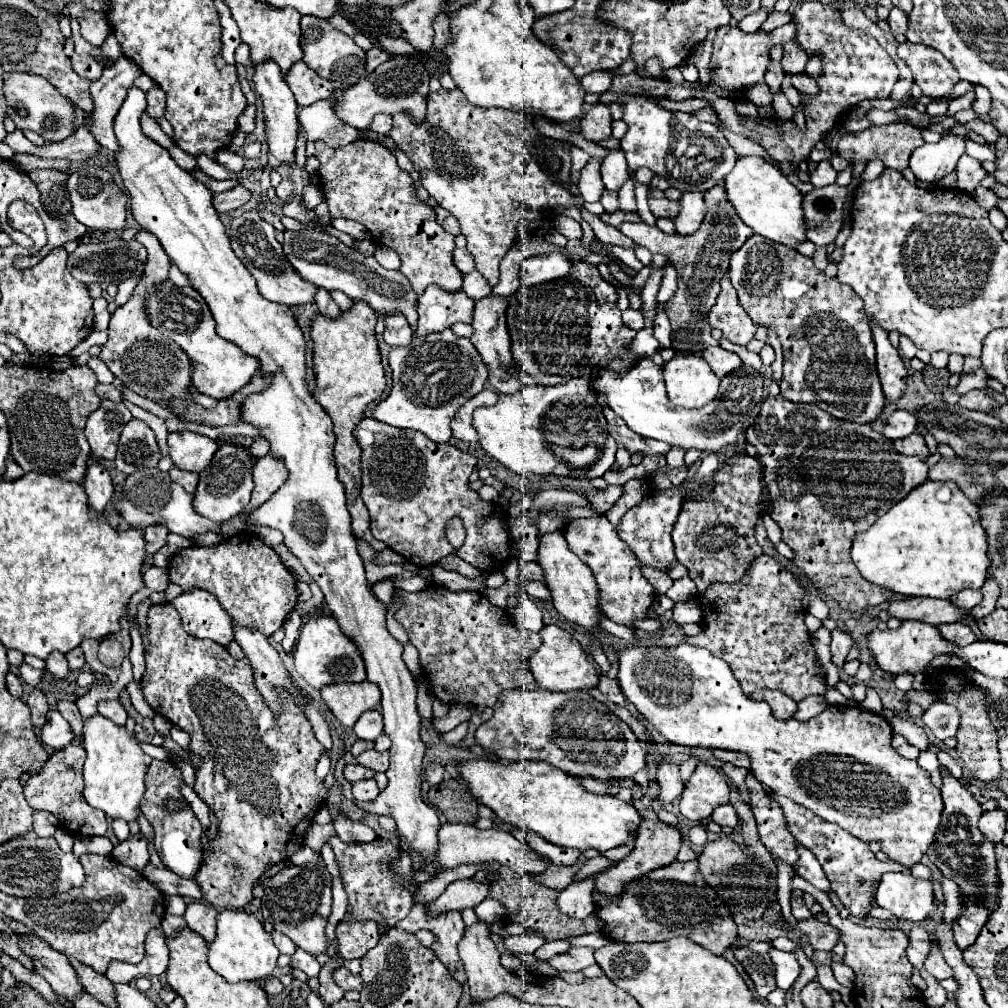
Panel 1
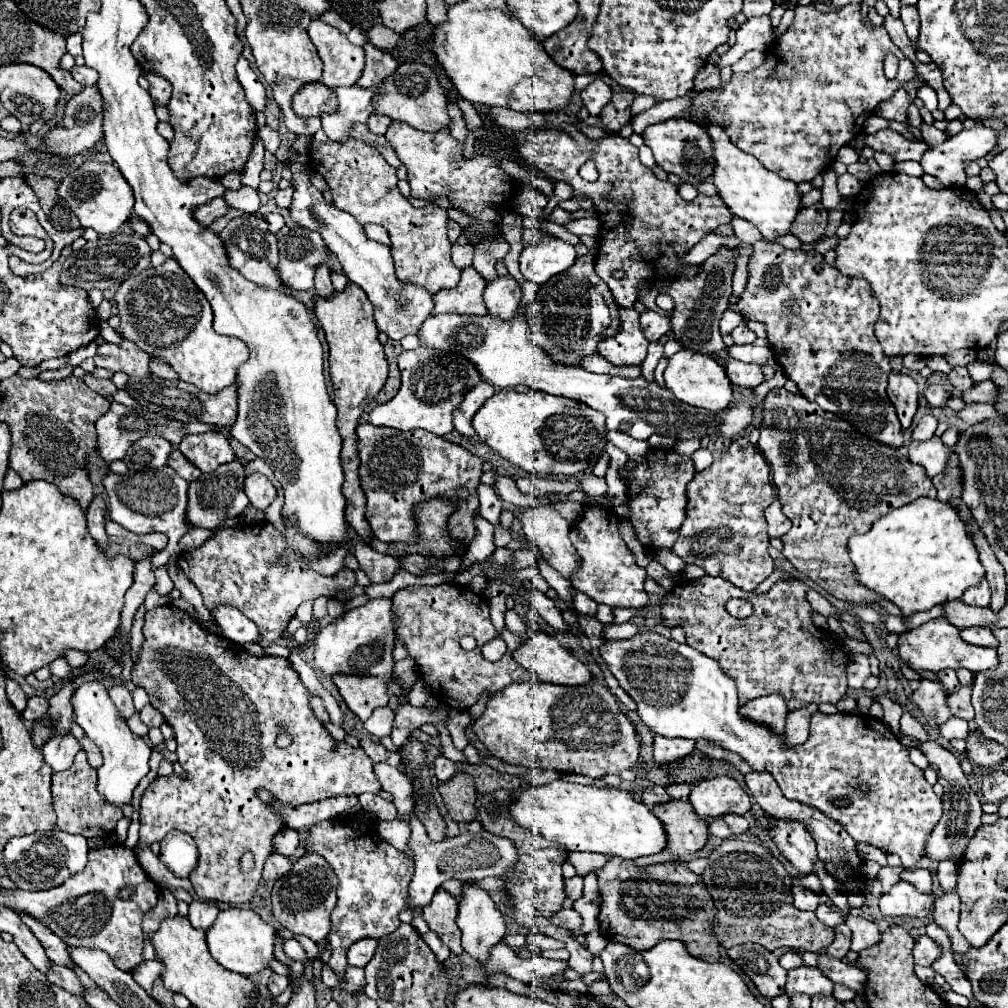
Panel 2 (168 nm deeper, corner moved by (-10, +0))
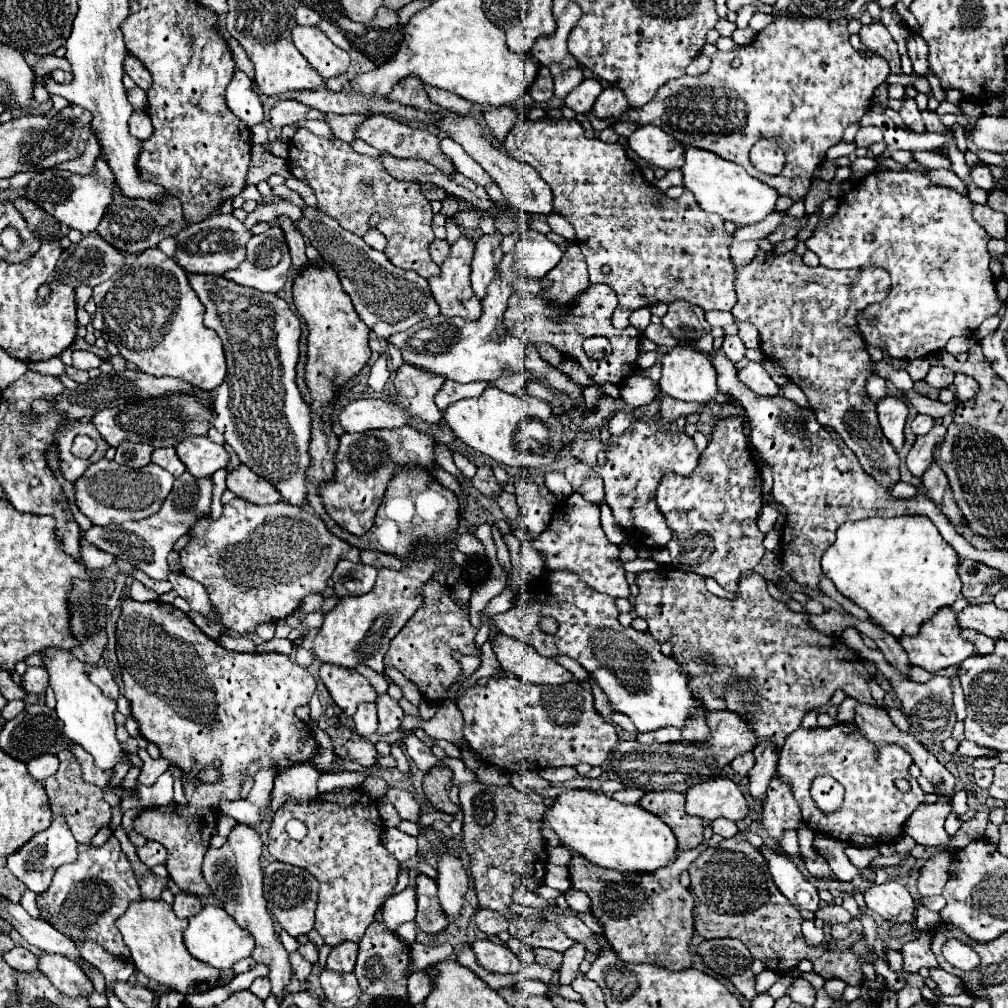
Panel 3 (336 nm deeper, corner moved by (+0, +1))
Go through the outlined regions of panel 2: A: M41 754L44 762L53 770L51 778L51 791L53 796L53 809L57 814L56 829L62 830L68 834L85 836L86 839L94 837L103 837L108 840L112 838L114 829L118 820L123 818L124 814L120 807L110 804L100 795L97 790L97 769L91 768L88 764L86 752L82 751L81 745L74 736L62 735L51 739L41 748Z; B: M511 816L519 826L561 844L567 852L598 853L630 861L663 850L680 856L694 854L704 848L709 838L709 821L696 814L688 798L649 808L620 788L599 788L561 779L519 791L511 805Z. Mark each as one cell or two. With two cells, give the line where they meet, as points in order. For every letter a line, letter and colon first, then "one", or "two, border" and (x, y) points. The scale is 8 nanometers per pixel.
A: two, border (81, 749), (73, 758), (70, 767), (53, 773)
B: two, border (651, 808), (654, 815), (664, 825), (668, 838), (668, 844), (665, 849)

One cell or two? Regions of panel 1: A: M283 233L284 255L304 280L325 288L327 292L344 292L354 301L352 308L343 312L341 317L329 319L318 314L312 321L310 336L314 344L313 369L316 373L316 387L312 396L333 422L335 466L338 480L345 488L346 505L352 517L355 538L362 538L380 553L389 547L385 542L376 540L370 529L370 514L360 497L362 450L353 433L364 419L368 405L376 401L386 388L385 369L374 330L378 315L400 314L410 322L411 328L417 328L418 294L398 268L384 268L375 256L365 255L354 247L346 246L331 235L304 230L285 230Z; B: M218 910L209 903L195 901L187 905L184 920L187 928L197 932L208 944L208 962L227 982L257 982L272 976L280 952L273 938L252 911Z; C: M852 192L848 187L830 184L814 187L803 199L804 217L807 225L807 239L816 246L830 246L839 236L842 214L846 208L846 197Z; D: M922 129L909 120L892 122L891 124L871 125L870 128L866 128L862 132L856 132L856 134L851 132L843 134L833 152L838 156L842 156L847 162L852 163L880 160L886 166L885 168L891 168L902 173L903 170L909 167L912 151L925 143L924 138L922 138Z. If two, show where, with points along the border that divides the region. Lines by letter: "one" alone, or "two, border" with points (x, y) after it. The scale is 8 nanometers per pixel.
A: two, border (354, 301), (362, 300), (366, 302), (377, 315)
B: two, border (219, 910), (216, 916), (215, 938), (209, 943)
C: one
D: one

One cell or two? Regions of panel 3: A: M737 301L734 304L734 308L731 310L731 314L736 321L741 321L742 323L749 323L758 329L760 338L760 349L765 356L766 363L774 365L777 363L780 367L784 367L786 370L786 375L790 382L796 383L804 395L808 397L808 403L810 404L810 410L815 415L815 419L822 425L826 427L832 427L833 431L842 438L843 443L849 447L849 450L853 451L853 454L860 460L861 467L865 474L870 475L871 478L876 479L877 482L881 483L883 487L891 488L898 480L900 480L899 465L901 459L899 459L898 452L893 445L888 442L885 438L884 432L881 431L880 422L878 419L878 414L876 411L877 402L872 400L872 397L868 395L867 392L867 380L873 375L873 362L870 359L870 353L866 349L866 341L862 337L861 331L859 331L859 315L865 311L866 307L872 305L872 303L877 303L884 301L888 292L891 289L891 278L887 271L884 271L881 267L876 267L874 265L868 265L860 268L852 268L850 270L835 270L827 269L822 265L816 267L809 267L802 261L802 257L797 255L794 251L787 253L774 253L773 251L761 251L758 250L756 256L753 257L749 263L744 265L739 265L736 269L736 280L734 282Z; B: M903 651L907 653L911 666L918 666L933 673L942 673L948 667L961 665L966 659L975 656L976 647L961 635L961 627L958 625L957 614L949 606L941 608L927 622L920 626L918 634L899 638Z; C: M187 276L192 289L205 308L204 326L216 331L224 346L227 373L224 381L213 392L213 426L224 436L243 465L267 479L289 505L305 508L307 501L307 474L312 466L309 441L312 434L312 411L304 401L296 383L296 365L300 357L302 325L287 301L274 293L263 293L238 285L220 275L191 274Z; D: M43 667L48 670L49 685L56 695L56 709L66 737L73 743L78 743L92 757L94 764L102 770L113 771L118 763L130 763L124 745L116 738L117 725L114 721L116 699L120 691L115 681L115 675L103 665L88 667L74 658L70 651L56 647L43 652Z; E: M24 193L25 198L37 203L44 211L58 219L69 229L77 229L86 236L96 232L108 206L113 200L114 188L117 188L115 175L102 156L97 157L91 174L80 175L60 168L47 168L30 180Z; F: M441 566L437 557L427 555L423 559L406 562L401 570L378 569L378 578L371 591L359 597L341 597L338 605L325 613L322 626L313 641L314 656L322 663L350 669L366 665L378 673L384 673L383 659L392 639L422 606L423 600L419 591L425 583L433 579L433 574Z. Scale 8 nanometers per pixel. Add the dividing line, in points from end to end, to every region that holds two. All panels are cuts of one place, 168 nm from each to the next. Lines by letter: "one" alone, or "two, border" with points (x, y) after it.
A: one
B: one
C: one
D: two, border (88, 668), (88, 677), (107, 697), (115, 702)
E: one
F: one

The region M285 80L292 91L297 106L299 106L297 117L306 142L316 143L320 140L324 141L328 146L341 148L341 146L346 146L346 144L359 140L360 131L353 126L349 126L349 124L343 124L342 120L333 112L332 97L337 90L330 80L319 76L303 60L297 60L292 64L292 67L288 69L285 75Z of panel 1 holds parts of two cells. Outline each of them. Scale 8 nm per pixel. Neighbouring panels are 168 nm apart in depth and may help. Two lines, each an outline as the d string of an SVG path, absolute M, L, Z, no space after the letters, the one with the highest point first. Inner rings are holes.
M297 60L288 69L285 80L292 91L297 106L310 106L323 99L331 99L337 92L330 80L319 76L303 60Z
M323 99L297 109L297 117L306 142L324 141L328 146L341 148L356 140L361 133L357 128L343 124L333 112L333 99Z

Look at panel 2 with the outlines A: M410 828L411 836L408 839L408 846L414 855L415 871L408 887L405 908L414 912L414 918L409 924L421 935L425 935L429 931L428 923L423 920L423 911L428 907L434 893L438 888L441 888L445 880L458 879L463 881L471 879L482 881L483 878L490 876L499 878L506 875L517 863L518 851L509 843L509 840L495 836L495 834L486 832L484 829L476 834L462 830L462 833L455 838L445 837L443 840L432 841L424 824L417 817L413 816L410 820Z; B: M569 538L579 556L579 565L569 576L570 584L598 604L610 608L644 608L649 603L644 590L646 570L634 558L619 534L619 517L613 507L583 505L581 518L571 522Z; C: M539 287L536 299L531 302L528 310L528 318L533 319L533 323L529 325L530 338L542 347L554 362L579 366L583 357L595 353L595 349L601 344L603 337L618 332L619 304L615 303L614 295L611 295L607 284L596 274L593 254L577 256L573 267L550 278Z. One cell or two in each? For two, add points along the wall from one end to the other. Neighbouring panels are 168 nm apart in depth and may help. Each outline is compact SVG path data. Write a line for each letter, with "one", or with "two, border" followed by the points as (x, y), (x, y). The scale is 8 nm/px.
A: one
B: one
C: one

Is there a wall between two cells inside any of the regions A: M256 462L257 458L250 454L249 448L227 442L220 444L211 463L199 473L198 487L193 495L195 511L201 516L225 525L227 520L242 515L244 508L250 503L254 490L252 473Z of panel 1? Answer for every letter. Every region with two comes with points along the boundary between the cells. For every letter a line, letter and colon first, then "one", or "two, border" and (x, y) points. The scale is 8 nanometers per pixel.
A: one

